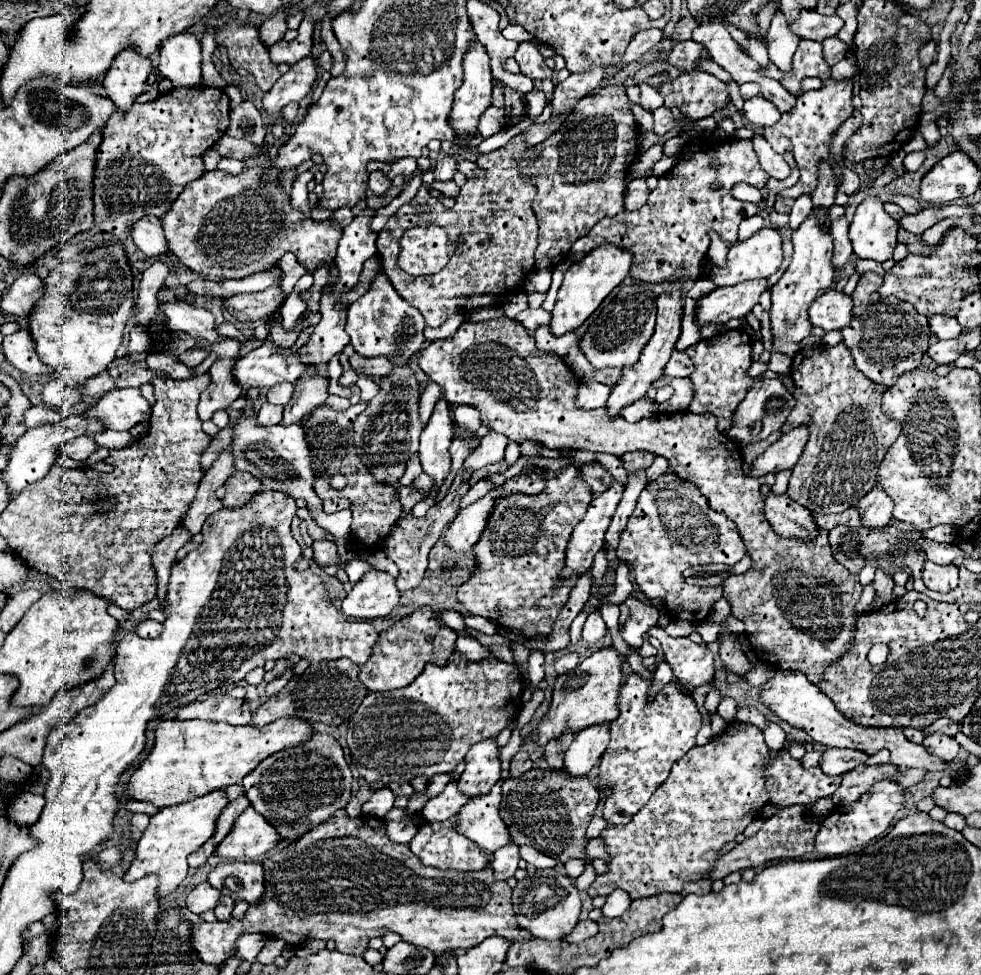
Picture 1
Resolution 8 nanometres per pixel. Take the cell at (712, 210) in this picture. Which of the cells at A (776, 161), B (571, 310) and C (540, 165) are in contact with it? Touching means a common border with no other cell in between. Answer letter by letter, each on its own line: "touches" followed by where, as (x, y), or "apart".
A: touches (758, 159)
B: touches (612, 245)
C: touches (594, 225)

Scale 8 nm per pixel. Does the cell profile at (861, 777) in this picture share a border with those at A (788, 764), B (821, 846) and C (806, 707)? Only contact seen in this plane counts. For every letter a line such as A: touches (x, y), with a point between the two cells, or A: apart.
A: touches (838, 786)
B: touches (863, 793)
C: touches (894, 765)

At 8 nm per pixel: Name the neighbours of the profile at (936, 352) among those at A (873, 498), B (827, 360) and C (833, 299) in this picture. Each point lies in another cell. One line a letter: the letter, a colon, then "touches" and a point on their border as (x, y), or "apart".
A: apart
B: apart
C: apart

